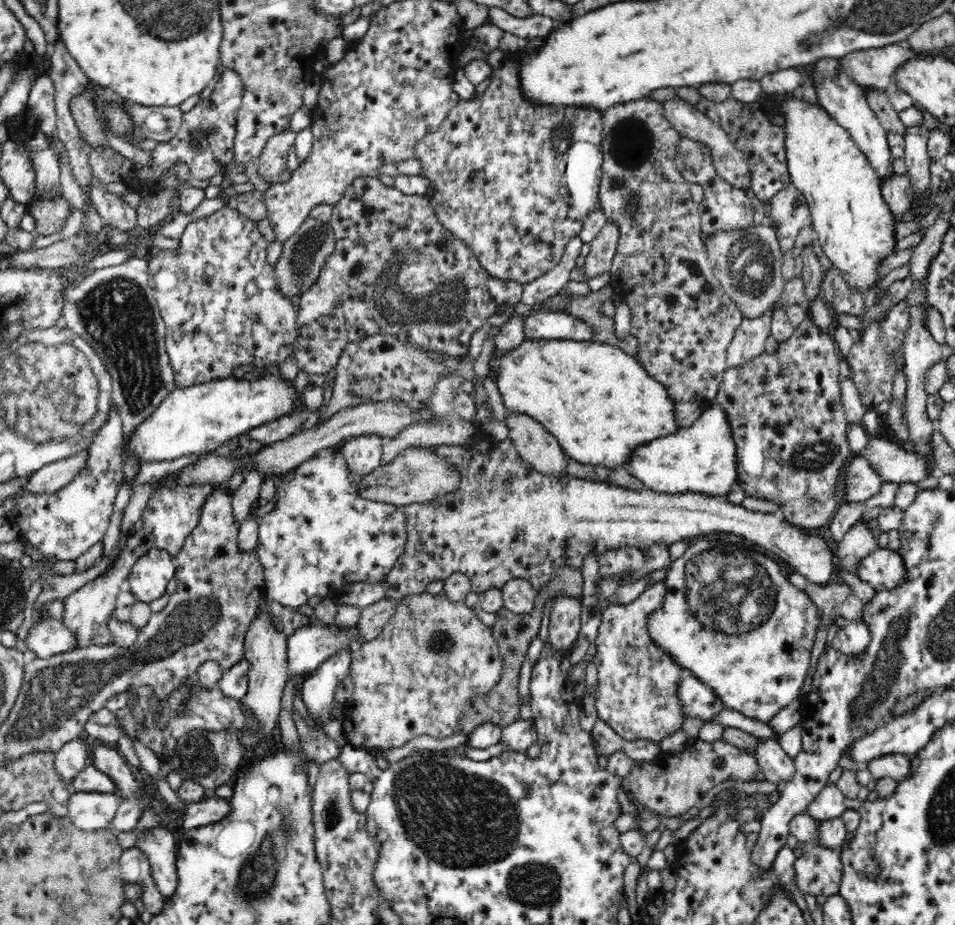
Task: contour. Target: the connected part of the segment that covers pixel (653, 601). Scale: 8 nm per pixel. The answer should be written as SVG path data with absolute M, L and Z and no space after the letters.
M658 582L634 602L607 604L602 613L593 656L598 670L595 708L597 716L624 740L659 743L682 729L684 723L678 686L688 672L660 649L648 633L648 618L654 610L662 608L666 590L665 584Z

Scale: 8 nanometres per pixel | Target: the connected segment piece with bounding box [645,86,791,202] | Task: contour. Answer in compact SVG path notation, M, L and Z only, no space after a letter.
M682 86L682 88L658 88L646 96L657 102L664 103L670 98L681 98L690 103L696 110L702 112L712 123L716 123L723 131L726 131L732 145L741 150L750 167L750 188L760 201L772 198L779 190L791 183L787 169L785 153L785 123L784 118L777 110L764 101L755 103L740 103L730 96L722 103L708 100L699 93L697 87Z

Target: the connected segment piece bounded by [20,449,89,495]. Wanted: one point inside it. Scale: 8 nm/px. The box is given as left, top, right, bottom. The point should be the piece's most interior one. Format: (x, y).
(55, 476)

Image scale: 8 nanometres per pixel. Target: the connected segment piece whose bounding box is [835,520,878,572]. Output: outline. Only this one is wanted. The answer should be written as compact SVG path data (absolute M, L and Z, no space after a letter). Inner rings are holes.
M861 520L846 532L837 546L835 552L837 570L842 566L850 572L855 572L859 560L875 551L878 548L877 546L878 543L876 543L876 538L869 524Z

